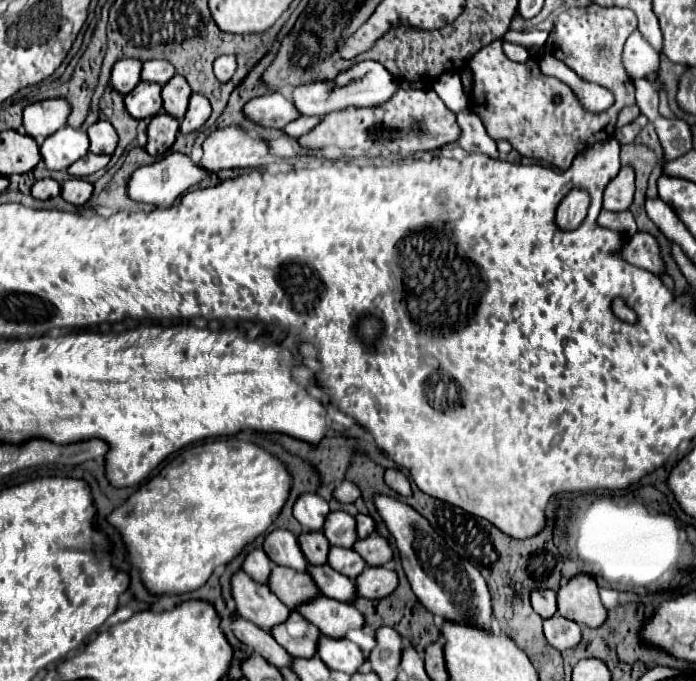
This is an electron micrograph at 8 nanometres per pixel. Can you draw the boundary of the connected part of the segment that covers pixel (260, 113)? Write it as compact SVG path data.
M279 91L251 99L245 105L245 115L253 123L259 123L263 127L275 127L275 129L283 129L289 121L301 117L293 101L285 99Z

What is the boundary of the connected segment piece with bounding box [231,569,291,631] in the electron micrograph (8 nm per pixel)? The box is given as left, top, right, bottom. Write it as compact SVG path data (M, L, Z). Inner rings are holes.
M241 569L231 575L231 595L235 599L237 613L265 631L285 621L291 613L291 609L283 605L267 585L257 585L257 581L247 577Z

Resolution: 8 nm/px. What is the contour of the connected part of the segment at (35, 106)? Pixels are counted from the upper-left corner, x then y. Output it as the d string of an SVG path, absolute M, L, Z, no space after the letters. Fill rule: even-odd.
M47 99L31 103L23 111L23 131L39 145L67 123L69 105L61 99Z

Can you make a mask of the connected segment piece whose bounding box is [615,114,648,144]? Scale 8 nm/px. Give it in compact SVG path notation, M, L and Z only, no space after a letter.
M640 114L632 123L617 129L615 132L615 138L620 142L620 144L632 143L647 123L647 117Z

